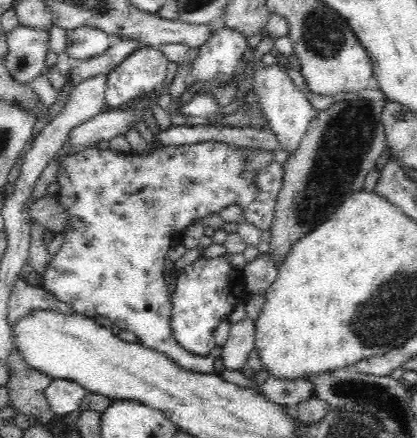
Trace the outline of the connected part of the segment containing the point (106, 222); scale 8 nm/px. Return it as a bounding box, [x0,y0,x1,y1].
[42,141,283,374]

